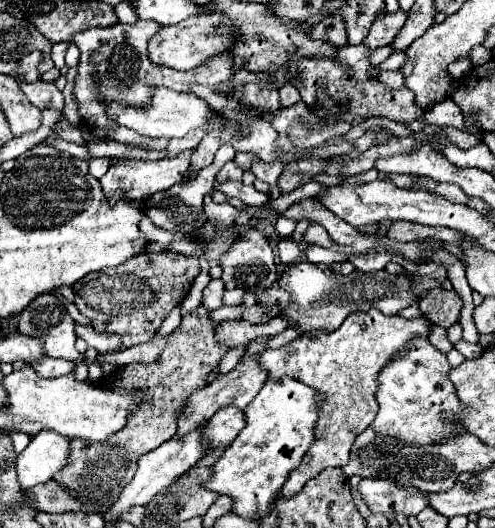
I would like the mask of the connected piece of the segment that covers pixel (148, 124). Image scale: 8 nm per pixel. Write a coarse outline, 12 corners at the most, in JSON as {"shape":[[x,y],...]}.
{"shape":[[159,87],[151,107],[113,103],[107,115],[141,135],[185,137],[213,109],[193,93]]}

